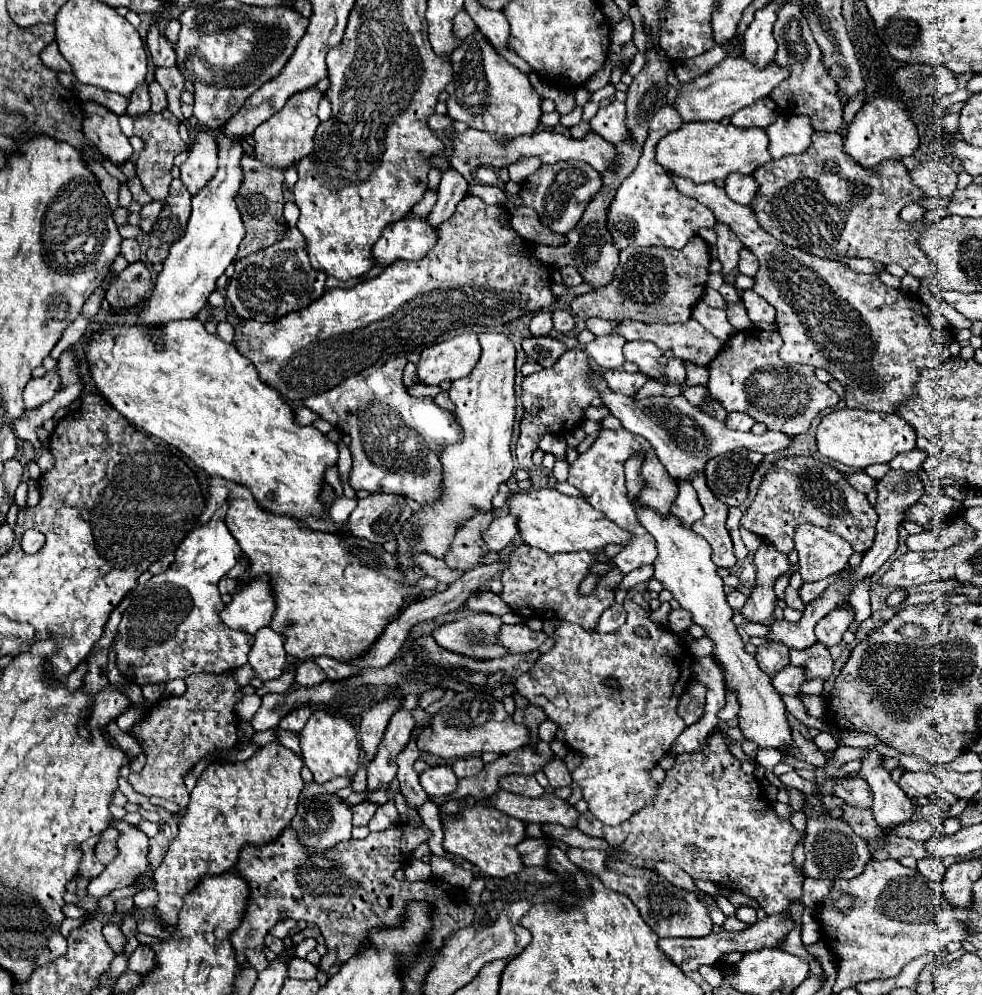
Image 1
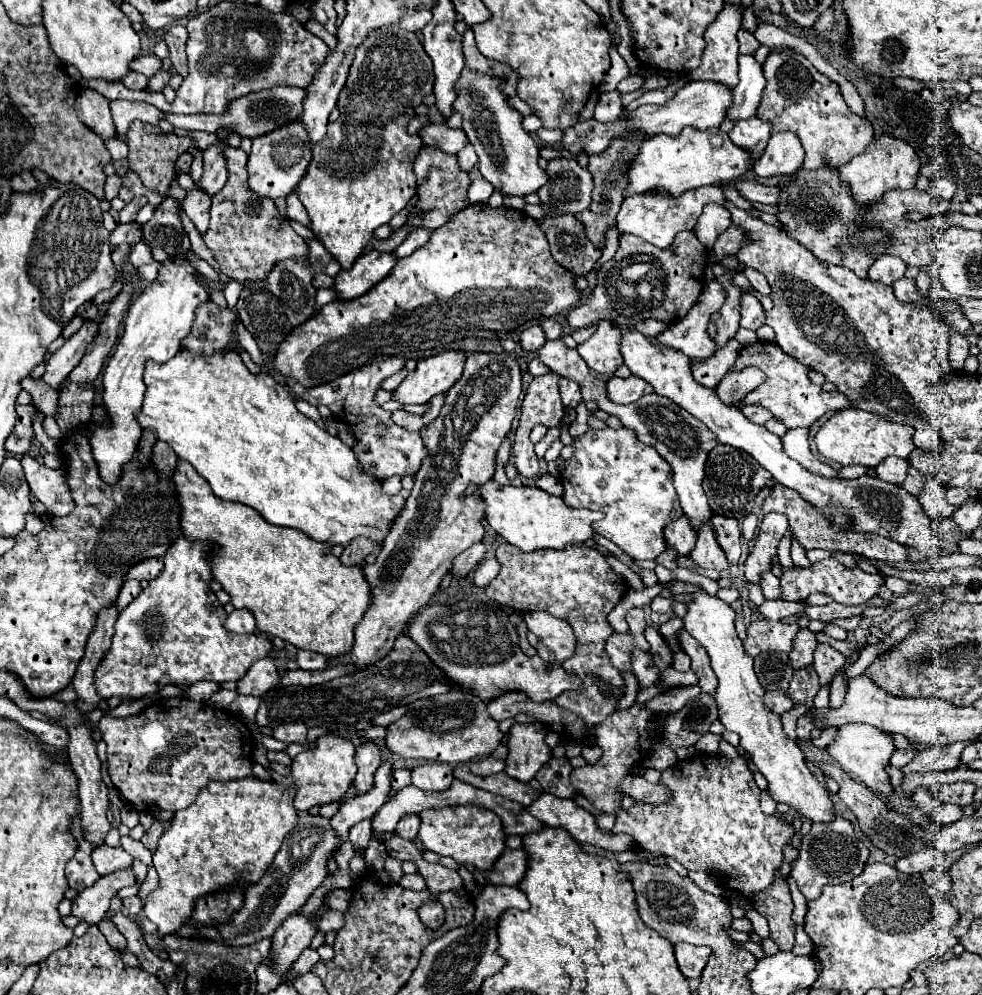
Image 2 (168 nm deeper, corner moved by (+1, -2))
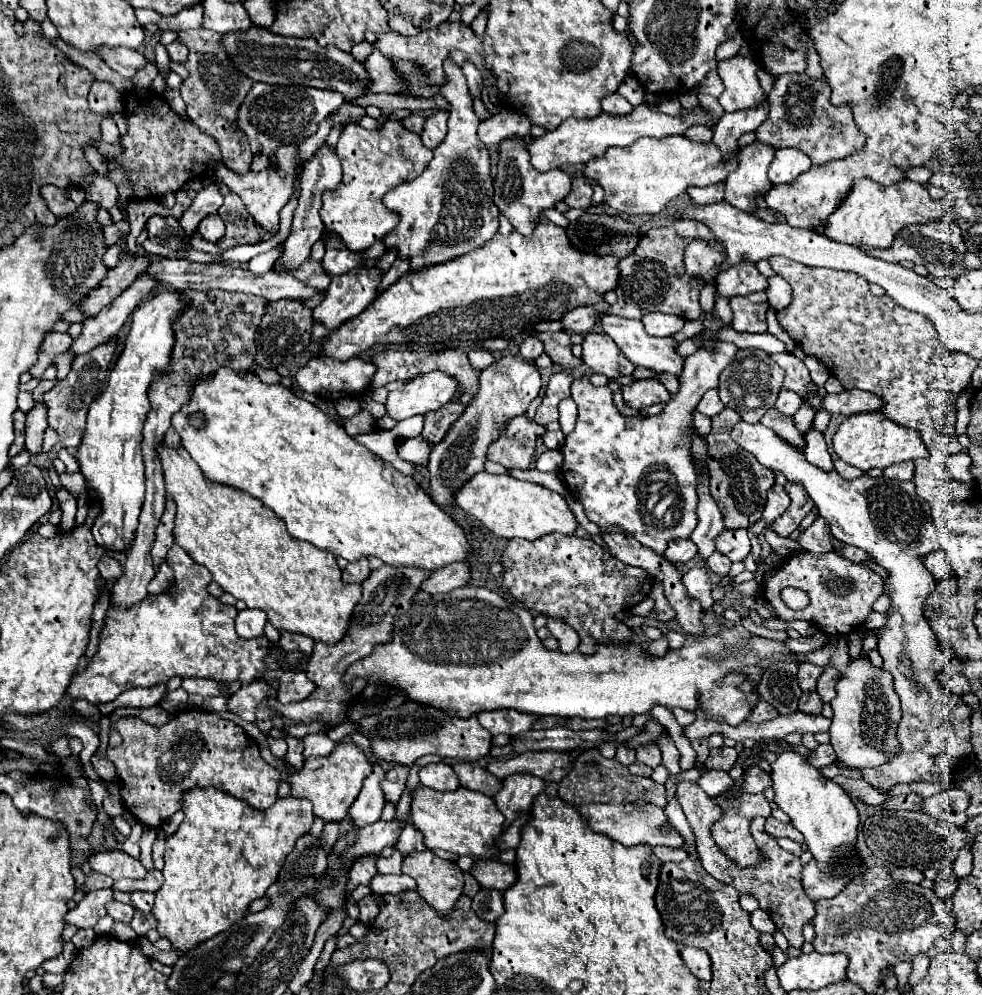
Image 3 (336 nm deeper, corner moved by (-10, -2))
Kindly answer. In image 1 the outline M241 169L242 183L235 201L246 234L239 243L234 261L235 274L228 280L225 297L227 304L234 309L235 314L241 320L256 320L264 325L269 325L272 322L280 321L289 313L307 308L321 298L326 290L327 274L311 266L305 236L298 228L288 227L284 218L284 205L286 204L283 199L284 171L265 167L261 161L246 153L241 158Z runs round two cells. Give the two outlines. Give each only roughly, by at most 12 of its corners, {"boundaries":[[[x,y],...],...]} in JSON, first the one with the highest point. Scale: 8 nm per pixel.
{"boundaries":[[[246,153],[235,261],[283,240],[284,171]],[[305,236],[234,264],[225,297],[264,325],[314,304],[327,274]]]}

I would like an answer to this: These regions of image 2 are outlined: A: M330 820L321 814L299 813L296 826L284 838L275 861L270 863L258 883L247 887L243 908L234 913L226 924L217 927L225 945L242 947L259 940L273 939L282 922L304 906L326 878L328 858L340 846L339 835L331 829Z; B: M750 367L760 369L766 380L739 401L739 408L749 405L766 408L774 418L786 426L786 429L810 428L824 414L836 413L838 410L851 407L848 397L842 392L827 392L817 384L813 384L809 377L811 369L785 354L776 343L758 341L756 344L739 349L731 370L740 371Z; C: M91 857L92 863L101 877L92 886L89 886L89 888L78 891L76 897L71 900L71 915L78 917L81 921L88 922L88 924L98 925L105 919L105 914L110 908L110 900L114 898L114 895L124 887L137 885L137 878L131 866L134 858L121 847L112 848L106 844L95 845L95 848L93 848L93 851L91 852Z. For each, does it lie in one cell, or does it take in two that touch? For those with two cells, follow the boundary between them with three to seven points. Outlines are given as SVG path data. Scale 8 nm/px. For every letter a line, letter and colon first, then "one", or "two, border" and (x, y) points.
A: one
B: one
C: two, border (130, 866), (115, 871), (101, 876)

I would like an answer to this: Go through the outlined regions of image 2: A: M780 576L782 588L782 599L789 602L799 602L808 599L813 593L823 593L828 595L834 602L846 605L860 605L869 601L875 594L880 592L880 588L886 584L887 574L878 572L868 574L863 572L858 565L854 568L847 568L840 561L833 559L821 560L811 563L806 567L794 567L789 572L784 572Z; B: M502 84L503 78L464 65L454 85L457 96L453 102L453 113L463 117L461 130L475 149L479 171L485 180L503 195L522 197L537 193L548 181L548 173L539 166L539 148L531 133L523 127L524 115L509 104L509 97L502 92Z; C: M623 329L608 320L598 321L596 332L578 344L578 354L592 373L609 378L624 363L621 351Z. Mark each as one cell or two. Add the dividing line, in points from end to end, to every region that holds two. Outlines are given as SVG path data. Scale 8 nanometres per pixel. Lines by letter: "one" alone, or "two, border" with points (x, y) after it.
A: one
B: one
C: one

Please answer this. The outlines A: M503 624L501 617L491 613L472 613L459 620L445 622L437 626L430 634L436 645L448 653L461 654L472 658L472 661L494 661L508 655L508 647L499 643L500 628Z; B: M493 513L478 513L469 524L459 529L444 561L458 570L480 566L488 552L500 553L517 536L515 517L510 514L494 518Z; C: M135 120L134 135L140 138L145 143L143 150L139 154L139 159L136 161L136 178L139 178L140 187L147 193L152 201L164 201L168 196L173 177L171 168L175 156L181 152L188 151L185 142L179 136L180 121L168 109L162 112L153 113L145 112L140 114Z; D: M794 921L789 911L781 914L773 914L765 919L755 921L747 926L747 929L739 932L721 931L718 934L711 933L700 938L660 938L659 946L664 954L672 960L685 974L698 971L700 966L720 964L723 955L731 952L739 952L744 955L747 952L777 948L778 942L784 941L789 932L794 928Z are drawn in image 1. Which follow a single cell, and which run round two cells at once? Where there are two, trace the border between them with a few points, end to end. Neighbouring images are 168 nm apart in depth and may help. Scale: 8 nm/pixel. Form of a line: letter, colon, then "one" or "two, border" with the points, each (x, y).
A: one
B: two, border (494, 518), (481, 535), (488, 551)
C: one
D: one

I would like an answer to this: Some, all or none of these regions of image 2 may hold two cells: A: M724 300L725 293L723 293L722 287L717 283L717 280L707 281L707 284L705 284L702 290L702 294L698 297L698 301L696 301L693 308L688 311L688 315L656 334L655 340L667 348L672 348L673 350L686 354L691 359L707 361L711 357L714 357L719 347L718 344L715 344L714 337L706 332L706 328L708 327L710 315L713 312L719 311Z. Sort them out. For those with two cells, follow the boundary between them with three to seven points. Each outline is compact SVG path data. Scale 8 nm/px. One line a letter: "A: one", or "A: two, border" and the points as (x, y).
A: one

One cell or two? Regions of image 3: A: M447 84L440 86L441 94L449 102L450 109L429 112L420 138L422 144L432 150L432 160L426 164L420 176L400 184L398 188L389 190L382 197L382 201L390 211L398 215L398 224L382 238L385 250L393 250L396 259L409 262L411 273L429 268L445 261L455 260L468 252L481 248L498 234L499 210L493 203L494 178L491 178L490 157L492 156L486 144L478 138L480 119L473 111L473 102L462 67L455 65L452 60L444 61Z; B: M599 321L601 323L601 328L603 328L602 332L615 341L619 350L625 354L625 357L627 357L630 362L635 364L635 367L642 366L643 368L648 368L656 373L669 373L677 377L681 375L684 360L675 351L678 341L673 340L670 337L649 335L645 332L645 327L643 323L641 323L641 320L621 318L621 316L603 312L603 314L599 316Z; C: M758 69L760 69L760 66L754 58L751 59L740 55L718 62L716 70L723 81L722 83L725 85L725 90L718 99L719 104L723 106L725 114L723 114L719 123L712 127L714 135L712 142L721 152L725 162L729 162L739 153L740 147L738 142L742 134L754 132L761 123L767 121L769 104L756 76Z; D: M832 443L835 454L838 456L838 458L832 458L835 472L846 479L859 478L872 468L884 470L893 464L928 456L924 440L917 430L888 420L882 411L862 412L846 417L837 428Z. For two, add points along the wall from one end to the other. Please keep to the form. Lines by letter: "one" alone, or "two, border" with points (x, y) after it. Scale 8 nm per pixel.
A: two, border (448, 111), (446, 134), (432, 151)
B: one
C: two, border (765, 98), (758, 106), (727, 111), (725, 113)
D: two, border (838, 458), (851, 466), (864, 472)

